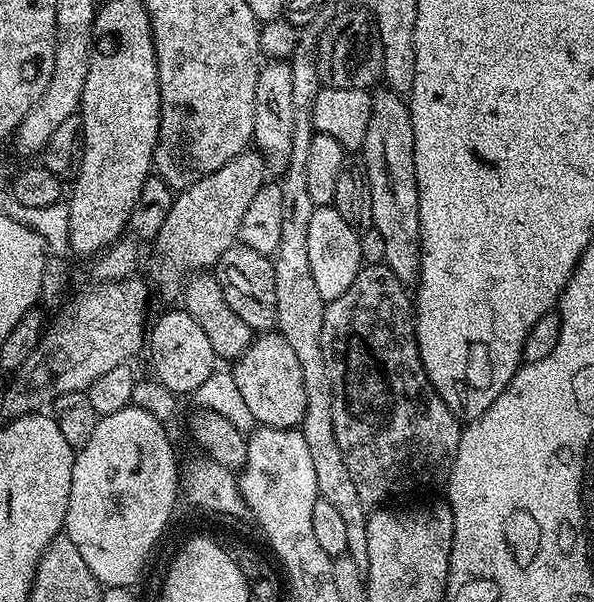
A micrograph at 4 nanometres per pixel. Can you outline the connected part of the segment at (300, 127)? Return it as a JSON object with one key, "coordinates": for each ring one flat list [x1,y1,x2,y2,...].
{"coordinates":[[316,24,304,26,303,32,297,38,297,46,291,58,291,88,294,92,295,102,295,132,291,138,291,159,285,168,279,184,283,191,282,200,282,229,279,247,271,255,273,270,275,271,275,299,277,300,277,329,281,337,291,343,295,355,299,359,299,368,303,371,303,387,307,391,307,411,303,415,299,426,303,439,307,439,307,448,311,454,311,464,315,467,315,483,317,484,318,498,335,506,338,515,345,524,347,534,347,547,345,553,355,559,359,571,368,574,369,560,367,559,367,519,369,513,363,499,359,499,359,491,355,491,355,483,351,480,351,471,347,471,347,463,343,463,343,451,339,451,339,443,335,440,335,423,331,419,331,403,333,402,333,388,327,371,327,363,321,346,323,335,323,315,325,314,326,301,321,298,315,287,315,279,311,276,311,262,307,256,307,230,311,224,311,215,314,206,311,203,311,194,307,188,307,158,311,152,311,139,315,132,313,128,313,104,323,87,321,73,317,69,317,43,319,29]]}

